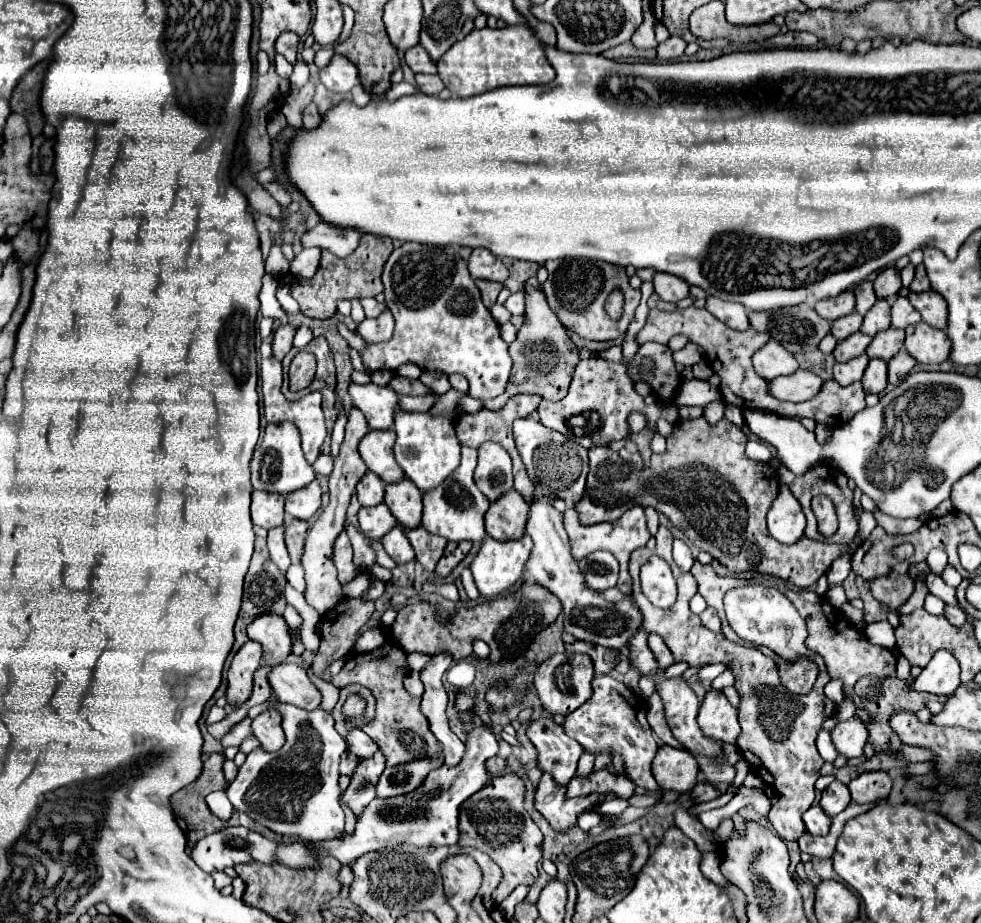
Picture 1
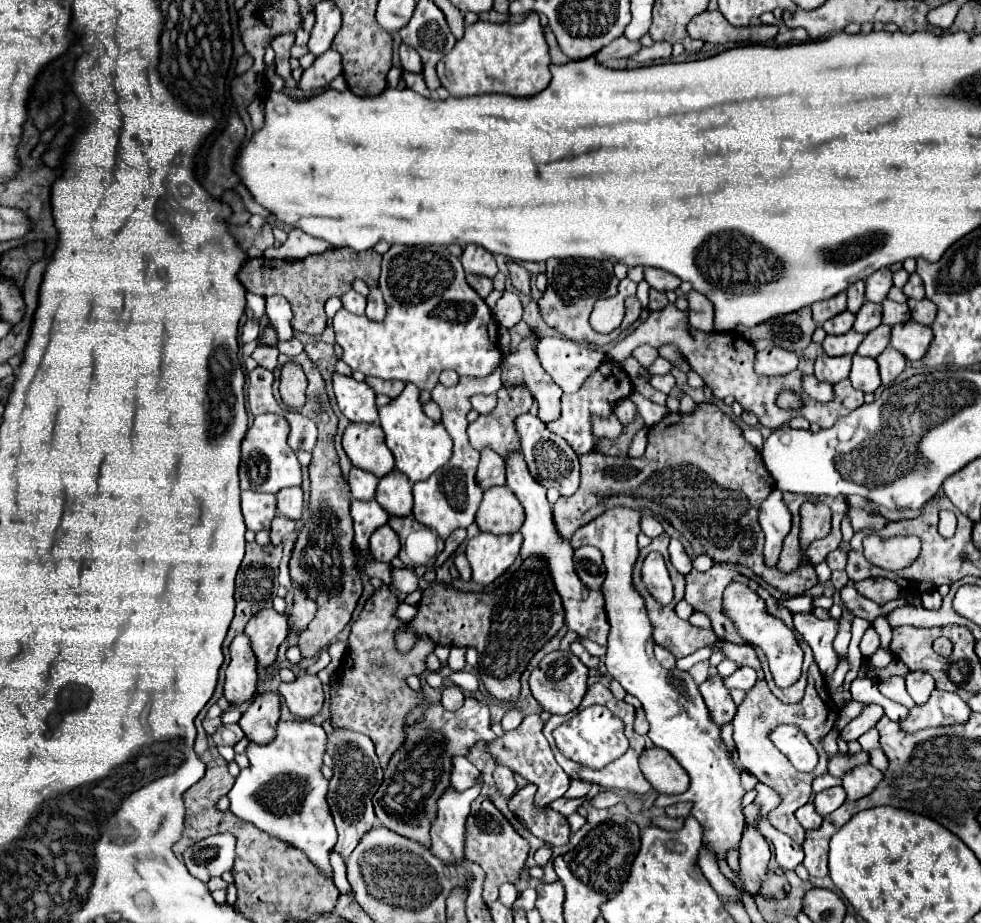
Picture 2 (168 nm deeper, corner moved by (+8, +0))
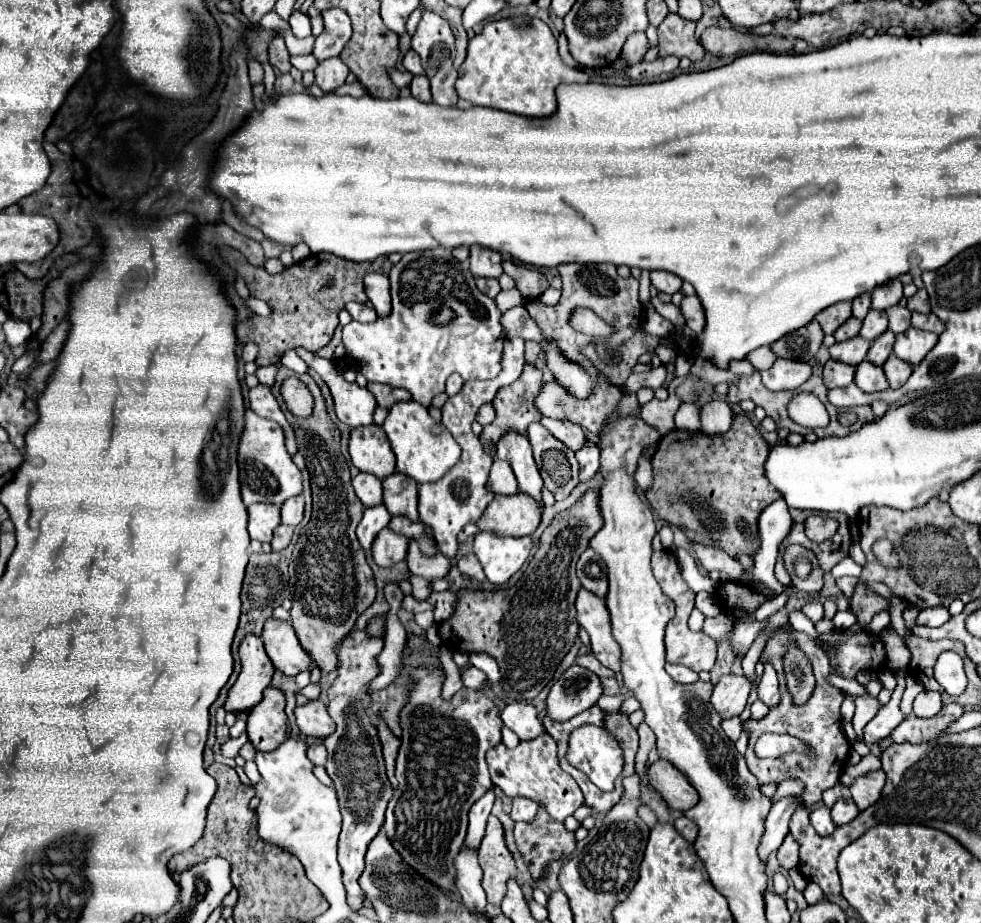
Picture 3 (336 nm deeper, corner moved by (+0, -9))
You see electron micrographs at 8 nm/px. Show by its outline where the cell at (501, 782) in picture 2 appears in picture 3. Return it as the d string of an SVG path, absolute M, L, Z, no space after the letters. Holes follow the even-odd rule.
M516 799L512 801L512 813L510 817L514 821L524 821L524 823L532 823L534 817L538 813L538 803L530 801L530 799Z

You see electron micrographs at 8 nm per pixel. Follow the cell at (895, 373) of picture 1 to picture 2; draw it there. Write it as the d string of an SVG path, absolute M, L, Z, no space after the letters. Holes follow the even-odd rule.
M888 346L888 350L884 350L884 354L880 354L876 358L876 362L880 366L880 376L882 376L884 386L894 382L900 376L900 372L904 370L904 366L906 366L906 358L898 350L894 350L890 346Z

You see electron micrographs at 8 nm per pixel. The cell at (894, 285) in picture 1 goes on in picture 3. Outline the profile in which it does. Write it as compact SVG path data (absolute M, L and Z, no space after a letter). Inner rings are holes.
M898 279L880 285L872 291L872 309L888 309L902 299L902 283Z

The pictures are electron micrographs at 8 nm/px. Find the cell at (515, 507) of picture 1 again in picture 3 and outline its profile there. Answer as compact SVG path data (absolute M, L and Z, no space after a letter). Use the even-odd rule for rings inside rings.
M496 495L482 517L478 519L480 531L492 531L496 535L508 537L526 537L536 531L542 517L542 505L526 495Z

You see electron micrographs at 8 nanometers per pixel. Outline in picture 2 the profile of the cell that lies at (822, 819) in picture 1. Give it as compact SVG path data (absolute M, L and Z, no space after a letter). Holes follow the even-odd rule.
M812 802L804 804L802 808L798 808L798 810L796 810L796 818L798 818L798 822L800 822L800 826L802 826L804 830L820 828L820 824L822 824L822 816L816 812L816 808L814 808Z

